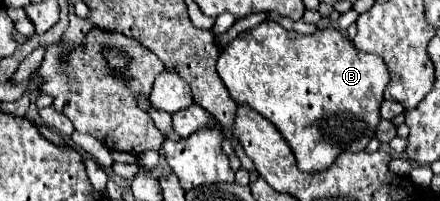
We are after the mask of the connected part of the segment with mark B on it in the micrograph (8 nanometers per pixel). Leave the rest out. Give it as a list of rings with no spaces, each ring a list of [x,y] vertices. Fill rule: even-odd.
[[[270,19],[230,41],[220,53],[216,69],[236,103],[252,105],[252,109],[264,115],[282,133],[296,157],[298,169],[306,173],[326,171],[342,151],[364,151],[374,137],[374,129],[380,121],[378,107],[390,83],[390,73],[382,57],[356,51],[354,43],[338,29],[326,27],[312,35],[300,35],[286,31]]]

